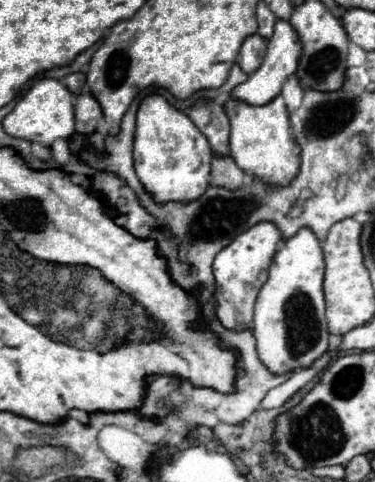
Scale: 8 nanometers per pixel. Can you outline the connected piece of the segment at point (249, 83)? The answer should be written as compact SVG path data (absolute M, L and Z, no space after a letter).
M277 21L275 23L275 33L269 39L267 55L265 55L261 67L255 73L251 73L245 83L237 85L231 91L231 97L237 97L237 101L245 101L249 105L267 105L269 101L273 101L273 97L277 97L281 93L283 83L297 71L299 55L301 55L301 43L299 43L293 27L287 21Z

